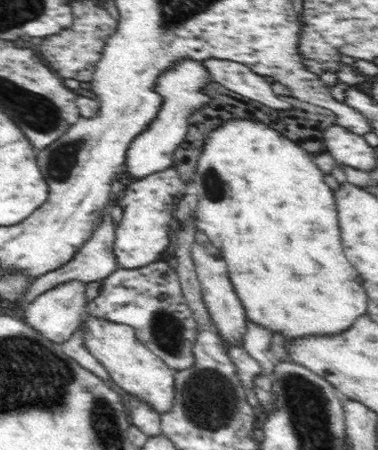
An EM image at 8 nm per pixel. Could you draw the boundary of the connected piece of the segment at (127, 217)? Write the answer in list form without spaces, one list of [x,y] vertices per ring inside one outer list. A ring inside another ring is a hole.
[[[170,166],[164,171],[154,173],[140,181],[126,182],[124,197],[119,205],[123,209],[123,217],[115,227],[114,258],[118,267],[136,269],[160,260],[162,252],[170,245],[170,221],[172,221],[172,205],[176,197],[181,198],[189,191],[189,184]]]

